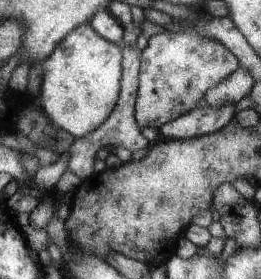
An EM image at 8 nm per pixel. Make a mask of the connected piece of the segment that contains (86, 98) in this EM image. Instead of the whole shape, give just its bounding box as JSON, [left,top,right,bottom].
[38,24,124,139]

